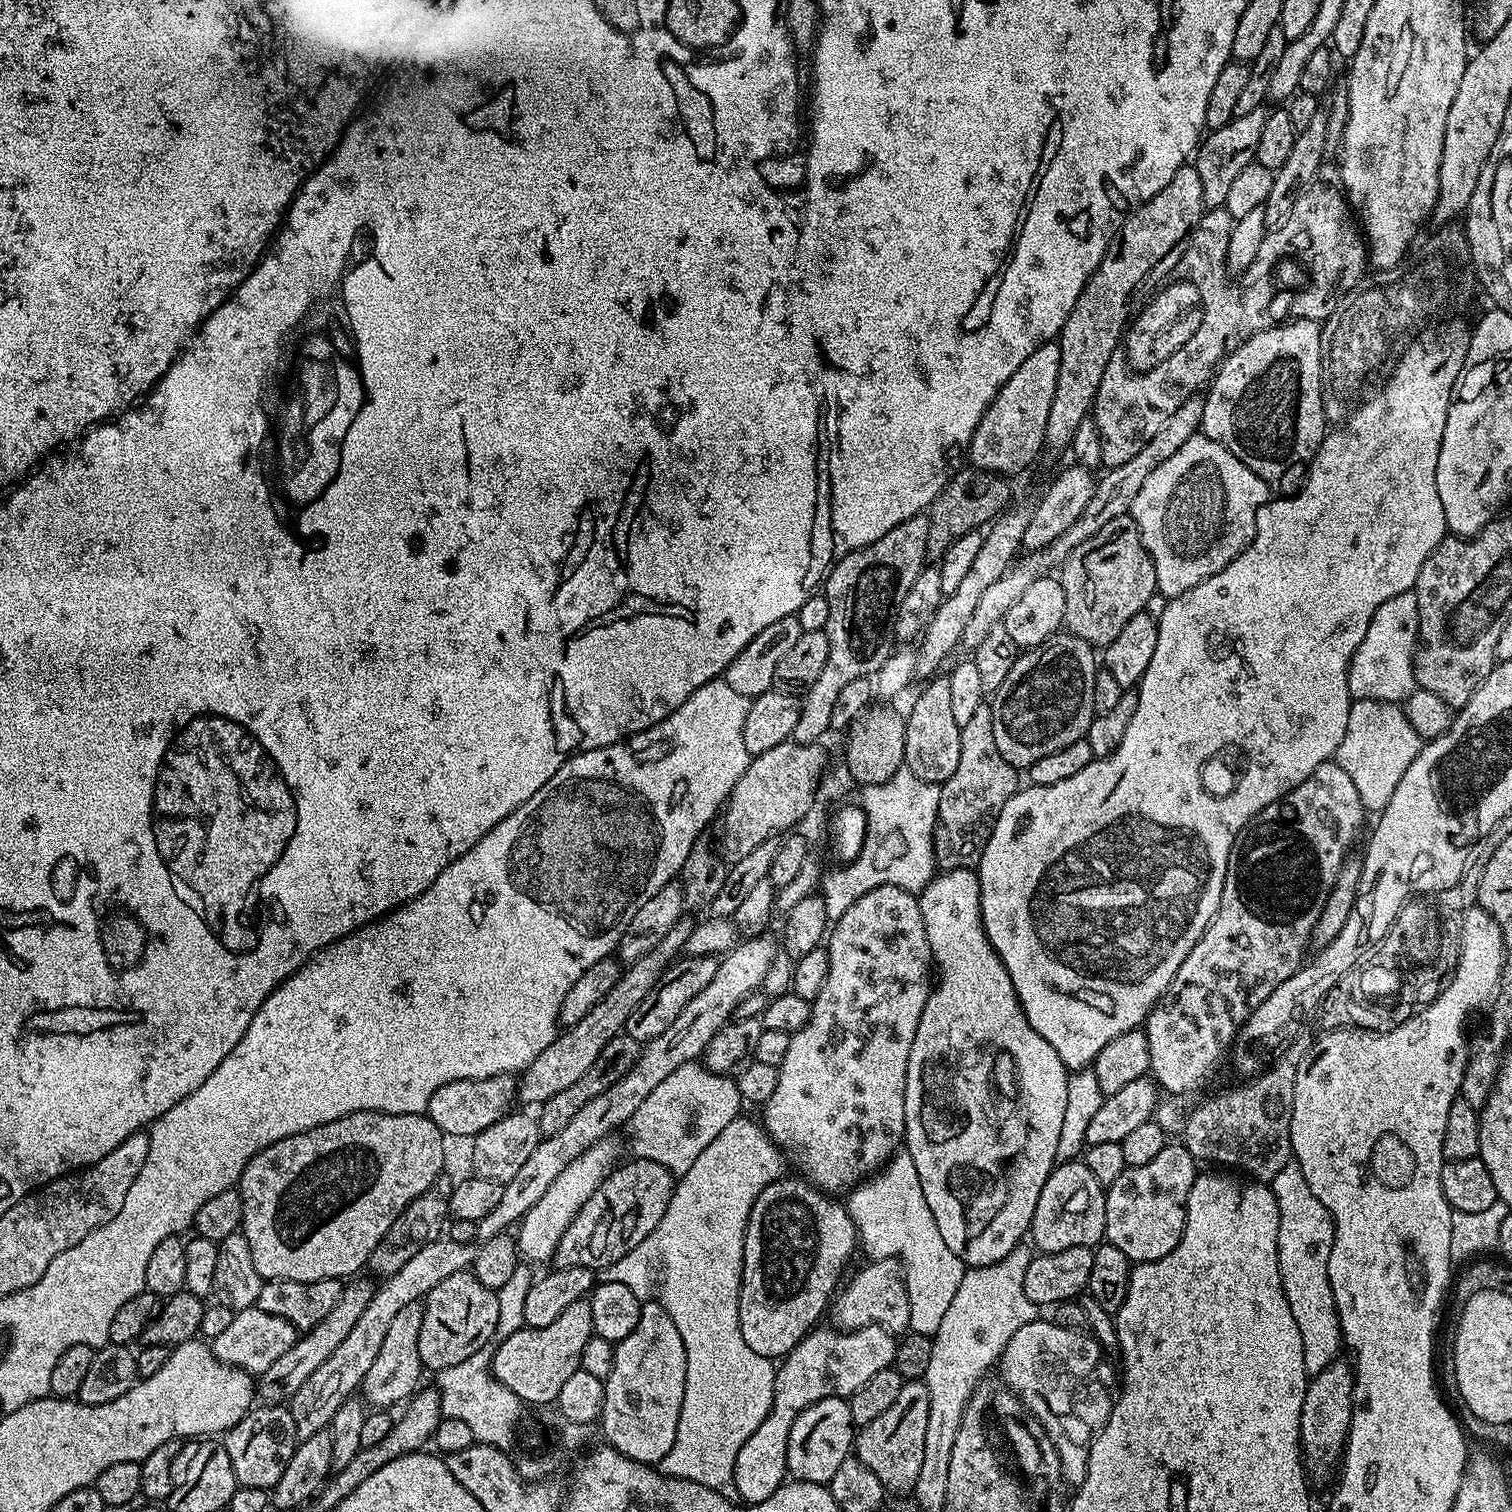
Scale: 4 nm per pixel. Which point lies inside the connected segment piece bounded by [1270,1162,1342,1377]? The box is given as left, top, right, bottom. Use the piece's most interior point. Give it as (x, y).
(1306, 1231)

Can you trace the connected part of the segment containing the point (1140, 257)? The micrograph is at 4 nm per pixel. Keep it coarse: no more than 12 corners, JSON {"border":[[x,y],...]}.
{"border":[[1185,166],[1125,216],[1058,337],[1044,435],[1067,453],[1136,299],[1205,211]]}

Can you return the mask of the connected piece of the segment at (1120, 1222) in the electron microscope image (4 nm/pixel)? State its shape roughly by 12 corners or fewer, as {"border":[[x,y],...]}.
{"border":[[1170,1142],[1106,1188],[1107,1243],[1161,1260],[1186,1226],[1198,1162]]}

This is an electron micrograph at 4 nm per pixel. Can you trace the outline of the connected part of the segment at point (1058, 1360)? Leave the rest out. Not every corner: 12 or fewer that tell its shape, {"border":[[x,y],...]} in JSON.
{"border":[[1031,1320],[998,1361],[1060,1454],[1088,1476],[1108,1397],[1087,1331]]}

